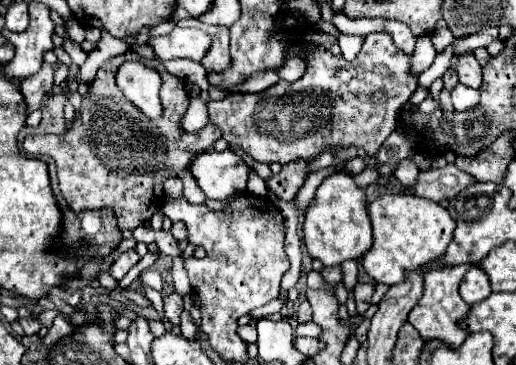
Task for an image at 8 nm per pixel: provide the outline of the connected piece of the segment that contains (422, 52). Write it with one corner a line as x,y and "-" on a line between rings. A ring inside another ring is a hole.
430,36
418,38
416,50
414,50
414,54
412,54
412,66
410,66
410,70
412,70
414,74
422,74
426,68
432,66
436,55
437,52
434,50
434,44
432,44

